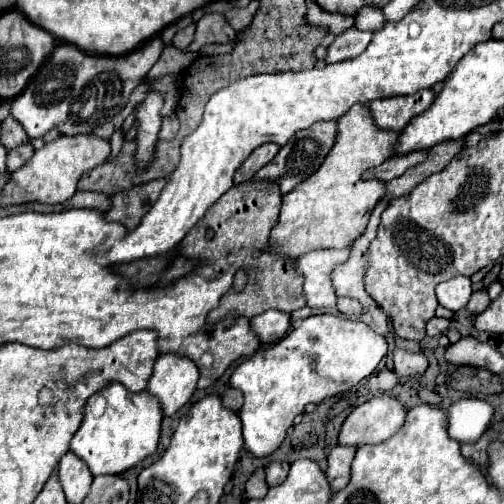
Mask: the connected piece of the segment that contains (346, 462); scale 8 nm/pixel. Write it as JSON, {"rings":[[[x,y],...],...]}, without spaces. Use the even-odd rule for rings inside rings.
{"rings":[[[335,446],[327,456],[325,476],[333,492],[339,492],[351,480],[351,460],[355,456],[353,446]]]}

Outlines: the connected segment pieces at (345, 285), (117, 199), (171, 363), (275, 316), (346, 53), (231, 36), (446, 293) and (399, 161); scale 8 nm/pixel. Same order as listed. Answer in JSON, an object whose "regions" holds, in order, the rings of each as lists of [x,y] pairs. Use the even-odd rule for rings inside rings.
{"regions":[[[[385,198],[383,202],[377,204],[377,208],[371,214],[371,220],[367,224],[367,230],[363,232],[363,236],[359,236],[359,240],[355,240],[355,244],[351,244],[351,260],[347,260],[347,264],[335,268],[333,272],[333,284],[335,284],[335,292],[337,296],[349,296],[355,300],[361,300],[363,306],[371,304],[371,296],[365,292],[365,270],[367,270],[367,250],[371,240],[377,234],[377,226],[381,220],[383,210],[391,204],[393,198]]],[[[153,180],[131,190],[119,192],[113,196],[113,208],[107,212],[109,222],[121,222],[129,230],[141,222],[141,218],[151,210],[151,204],[157,202],[167,180]]],[[[161,354],[157,358],[147,392],[155,394],[161,400],[165,416],[171,416],[191,400],[197,380],[199,370],[191,358],[179,354]]],[[[267,310],[251,320],[253,330],[257,336],[261,336],[263,344],[275,344],[279,342],[287,330],[291,328],[291,314],[279,312],[279,310]]],[[[355,26],[351,30],[345,30],[329,46],[327,62],[343,62],[343,60],[349,60],[349,58],[359,56],[369,46],[371,38],[373,38],[371,32],[361,32]]],[[[213,12],[213,14],[205,14],[197,22],[195,40],[185,48],[185,52],[197,52],[205,44],[227,44],[233,40],[235,40],[235,30],[229,26],[223,14]]],[[[457,276],[449,282],[441,282],[437,286],[437,300],[441,306],[445,306],[451,312],[459,312],[461,308],[467,306],[471,298],[471,280],[465,276]]],[[[417,150],[417,152],[409,152],[409,154],[397,154],[389,160],[385,160],[383,164],[379,164],[377,168],[369,170],[365,174],[365,178],[377,178],[381,182],[389,182],[393,178],[399,178],[407,168],[423,162],[427,158],[427,152],[423,150]]]]}

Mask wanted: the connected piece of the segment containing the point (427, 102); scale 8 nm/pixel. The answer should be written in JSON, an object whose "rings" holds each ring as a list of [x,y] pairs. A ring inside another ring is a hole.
{"rings":[[[419,90],[409,96],[391,96],[373,100],[369,102],[369,108],[379,128],[401,132],[411,122],[411,118],[423,114],[433,104],[435,98],[437,94],[433,90]]]}

